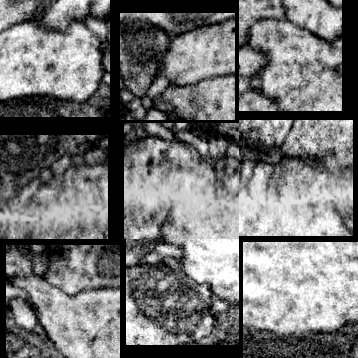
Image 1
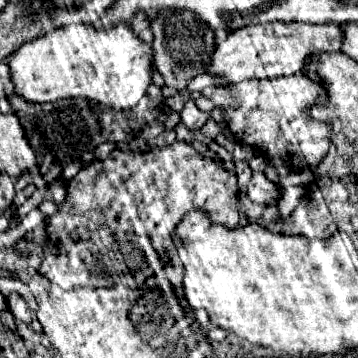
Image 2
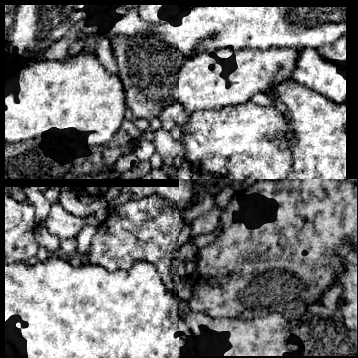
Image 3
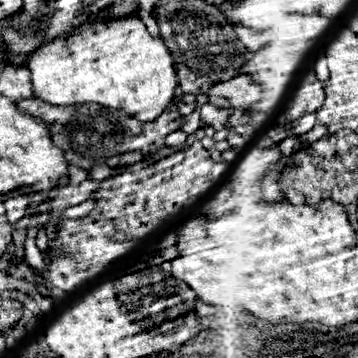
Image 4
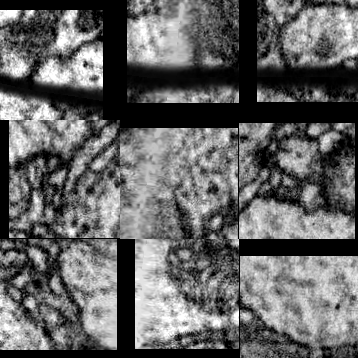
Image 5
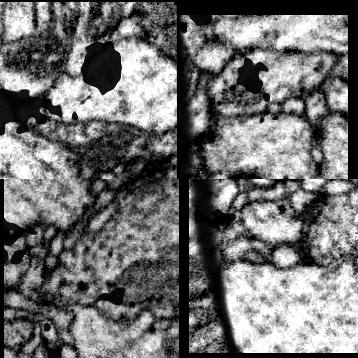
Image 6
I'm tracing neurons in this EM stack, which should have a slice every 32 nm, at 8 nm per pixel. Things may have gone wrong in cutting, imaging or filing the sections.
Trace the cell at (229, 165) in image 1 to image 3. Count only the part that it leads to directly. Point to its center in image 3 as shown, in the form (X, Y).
(60, 223)

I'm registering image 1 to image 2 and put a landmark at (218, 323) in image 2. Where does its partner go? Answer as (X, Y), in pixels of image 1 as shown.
(223, 296)

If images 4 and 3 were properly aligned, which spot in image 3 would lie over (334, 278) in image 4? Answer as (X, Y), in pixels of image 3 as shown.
(149, 338)

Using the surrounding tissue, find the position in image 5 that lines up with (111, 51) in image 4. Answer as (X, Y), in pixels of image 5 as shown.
(134, 49)

